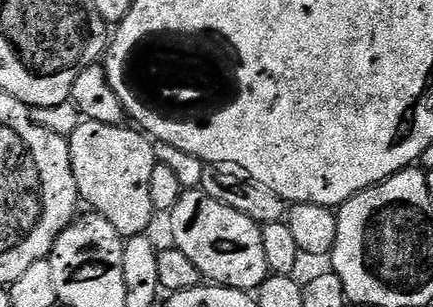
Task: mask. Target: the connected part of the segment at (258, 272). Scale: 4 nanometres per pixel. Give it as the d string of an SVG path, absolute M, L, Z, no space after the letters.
M202 189L182 192L179 203L168 214L169 229L173 232L172 244L195 267L199 267L202 278L214 285L226 285L232 289L255 291L270 276L267 254L263 251L261 226L247 215L239 215L227 203L211 199Z

